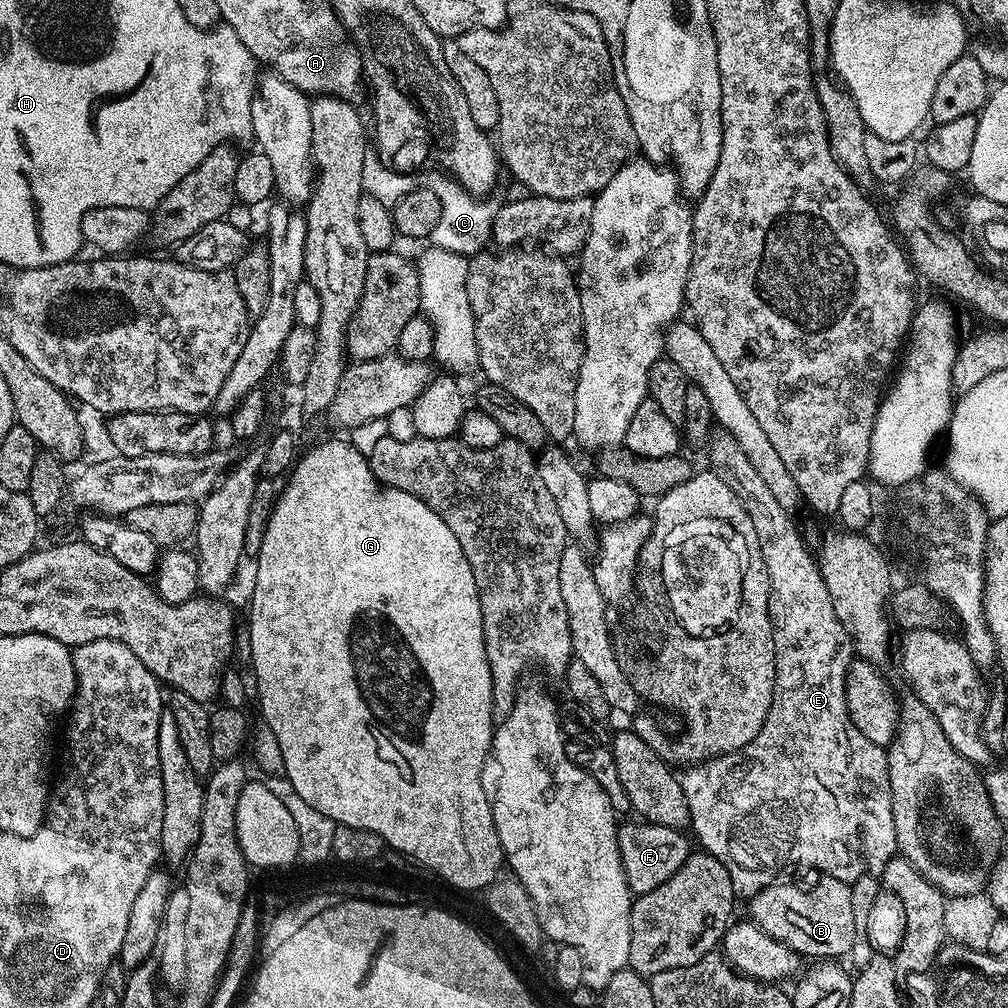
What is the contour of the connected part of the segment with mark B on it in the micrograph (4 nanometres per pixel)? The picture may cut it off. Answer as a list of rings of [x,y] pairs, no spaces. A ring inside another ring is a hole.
[[[831,878],[821,879],[821,884],[816,884],[813,888],[799,888],[796,884],[779,884],[773,882],[766,888],[752,893],[747,901],[748,912],[751,923],[757,924],[766,935],[782,942],[791,952],[804,956],[816,956],[812,958],[844,958],[851,953],[858,941],[856,935],[856,912],[858,905],[852,899],[852,890],[849,885],[842,880]]]

